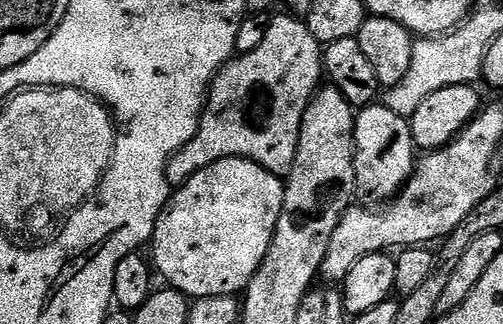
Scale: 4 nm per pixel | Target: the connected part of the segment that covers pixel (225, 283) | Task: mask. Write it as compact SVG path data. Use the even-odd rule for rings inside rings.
M226 156L205 163L205 168L198 169L177 192L175 189L169 195L150 241L150 256L155 271L159 275L161 272L168 279L165 281L185 296L236 296L243 293L258 266L262 266L262 258L266 258L266 250L282 214L286 184L281 177L279 180L256 163L260 162L243 160L241 156Z

